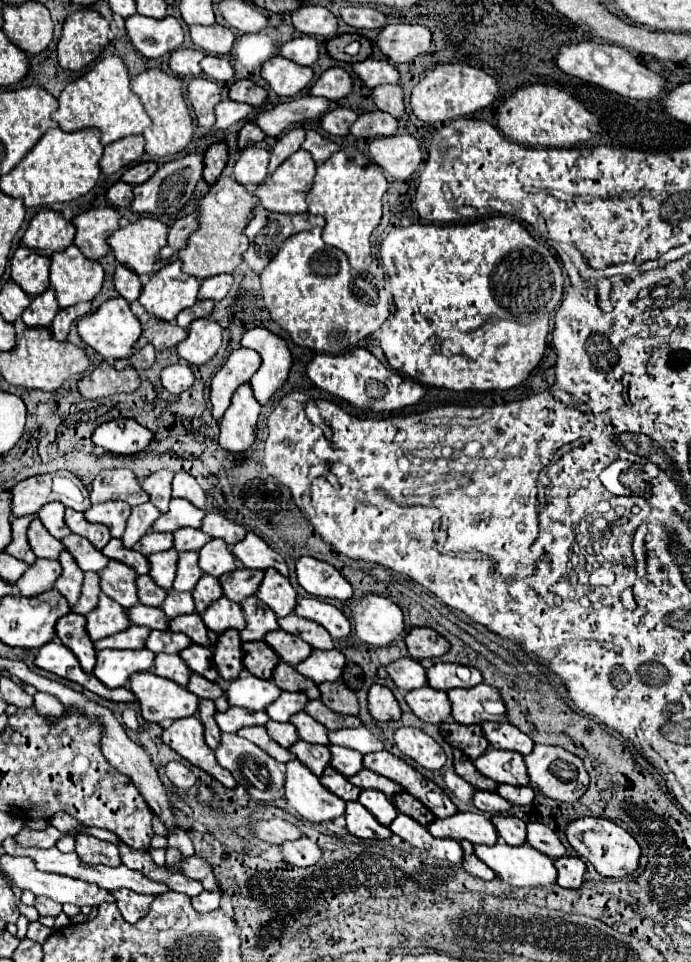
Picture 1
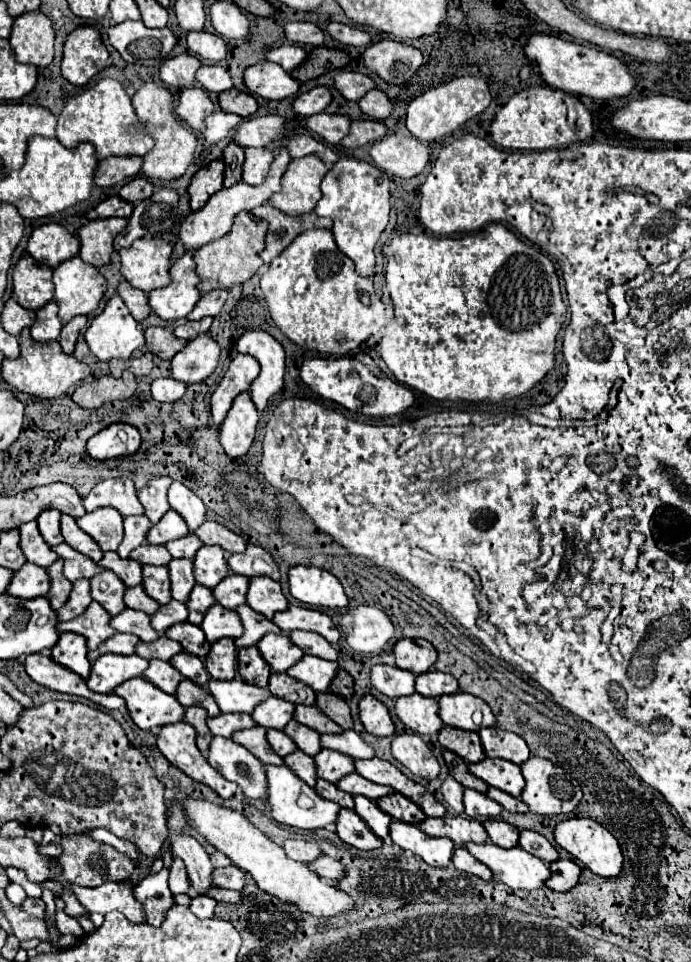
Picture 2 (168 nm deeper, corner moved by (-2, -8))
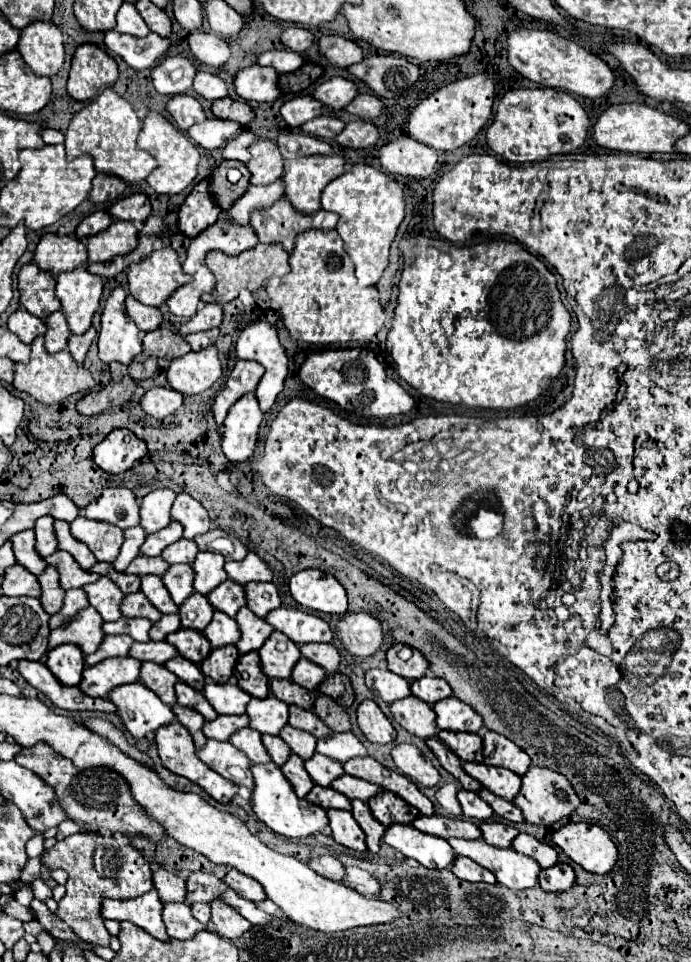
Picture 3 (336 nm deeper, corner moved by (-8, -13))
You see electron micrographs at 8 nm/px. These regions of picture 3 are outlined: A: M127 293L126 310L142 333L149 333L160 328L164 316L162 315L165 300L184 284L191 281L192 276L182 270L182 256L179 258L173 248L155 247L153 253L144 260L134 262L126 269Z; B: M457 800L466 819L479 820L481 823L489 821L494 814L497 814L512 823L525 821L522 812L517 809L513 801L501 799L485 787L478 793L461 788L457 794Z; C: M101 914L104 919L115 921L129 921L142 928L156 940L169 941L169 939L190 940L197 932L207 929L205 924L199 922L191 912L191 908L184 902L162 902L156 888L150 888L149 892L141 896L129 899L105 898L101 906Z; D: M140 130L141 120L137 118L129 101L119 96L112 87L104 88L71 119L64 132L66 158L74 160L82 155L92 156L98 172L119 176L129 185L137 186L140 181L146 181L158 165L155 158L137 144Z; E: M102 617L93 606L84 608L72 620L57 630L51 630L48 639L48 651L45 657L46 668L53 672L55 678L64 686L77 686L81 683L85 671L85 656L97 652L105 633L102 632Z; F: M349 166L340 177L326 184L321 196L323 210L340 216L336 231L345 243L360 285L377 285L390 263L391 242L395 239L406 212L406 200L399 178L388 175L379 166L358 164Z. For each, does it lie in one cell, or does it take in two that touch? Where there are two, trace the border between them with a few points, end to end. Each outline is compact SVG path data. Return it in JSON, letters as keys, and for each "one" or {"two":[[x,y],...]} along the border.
{"A":{"two":[[128,294],[130,293],[142,303],[162,308]]},"B":{"two":[[478,793],[486,803],[494,813]]},"C":{"two":[[162,902],[161,918],[166,933],[170,938]]},"D":"one","E":{"two":[[48,649],[63,643],[72,643],[86,654]]},"F":"one"}

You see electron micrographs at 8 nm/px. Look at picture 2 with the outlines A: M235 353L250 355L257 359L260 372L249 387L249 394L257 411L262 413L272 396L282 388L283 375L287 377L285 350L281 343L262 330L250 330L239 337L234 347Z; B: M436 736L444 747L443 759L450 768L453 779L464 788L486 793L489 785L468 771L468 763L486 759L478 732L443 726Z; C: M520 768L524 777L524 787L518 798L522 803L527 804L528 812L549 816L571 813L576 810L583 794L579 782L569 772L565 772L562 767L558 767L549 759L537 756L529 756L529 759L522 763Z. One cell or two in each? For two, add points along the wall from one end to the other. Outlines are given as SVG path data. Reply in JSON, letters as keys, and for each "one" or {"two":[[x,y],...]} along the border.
{"A":"one","B":{"two":[[444,750],[452,751],[468,762]]},"C":"one"}

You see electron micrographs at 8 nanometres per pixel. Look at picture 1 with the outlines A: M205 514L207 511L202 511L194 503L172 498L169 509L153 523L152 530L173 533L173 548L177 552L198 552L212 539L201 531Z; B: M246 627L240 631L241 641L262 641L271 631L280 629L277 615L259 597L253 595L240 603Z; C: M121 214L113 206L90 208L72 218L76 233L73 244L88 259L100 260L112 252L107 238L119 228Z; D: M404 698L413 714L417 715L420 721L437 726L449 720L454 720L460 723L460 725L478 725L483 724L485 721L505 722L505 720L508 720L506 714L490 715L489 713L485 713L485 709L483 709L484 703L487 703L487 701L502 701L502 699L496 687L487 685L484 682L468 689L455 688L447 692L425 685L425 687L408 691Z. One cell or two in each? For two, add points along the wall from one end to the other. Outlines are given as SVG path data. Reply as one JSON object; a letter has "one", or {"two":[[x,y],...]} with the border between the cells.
{"A":{"two":[[200,528],[183,526],[173,533]]},"B":"one","C":"one","D":{"two":[[447,692],[450,703],[450,717],[452,719]]}}

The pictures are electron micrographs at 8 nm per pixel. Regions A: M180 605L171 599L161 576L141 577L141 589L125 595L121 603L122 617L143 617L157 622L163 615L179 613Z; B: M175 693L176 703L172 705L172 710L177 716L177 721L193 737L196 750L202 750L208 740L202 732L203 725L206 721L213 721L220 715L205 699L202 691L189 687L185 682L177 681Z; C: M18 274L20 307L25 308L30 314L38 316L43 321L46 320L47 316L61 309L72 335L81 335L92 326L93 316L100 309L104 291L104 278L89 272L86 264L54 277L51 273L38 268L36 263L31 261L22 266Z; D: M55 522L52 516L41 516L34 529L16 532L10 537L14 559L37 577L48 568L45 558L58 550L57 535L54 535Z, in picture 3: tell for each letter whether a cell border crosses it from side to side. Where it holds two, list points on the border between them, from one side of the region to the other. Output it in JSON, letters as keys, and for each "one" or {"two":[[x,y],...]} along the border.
{"A":{"two":[[139,591],[150,603],[163,614]]},"B":{"two":[[176,703],[198,711],[206,720]]},"C":{"two":[[56,277],[54,290],[60,308]]},"D":{"two":[[34,529],[34,546],[36,551],[44,558]]}}

